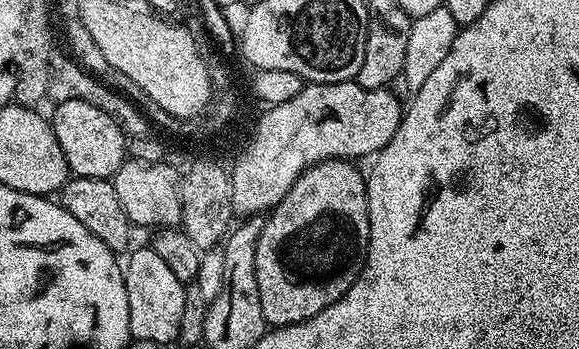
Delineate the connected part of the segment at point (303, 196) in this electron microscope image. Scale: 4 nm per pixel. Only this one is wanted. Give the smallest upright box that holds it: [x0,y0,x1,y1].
[256,160,370,328]

